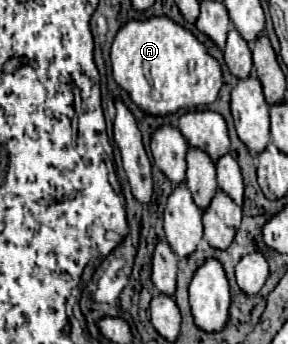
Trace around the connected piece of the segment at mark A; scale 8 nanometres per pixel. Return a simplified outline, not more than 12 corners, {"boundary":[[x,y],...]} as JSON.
{"boundary":[[168,16],[128,20],[114,80],[148,114],[210,104],[222,68]]}

